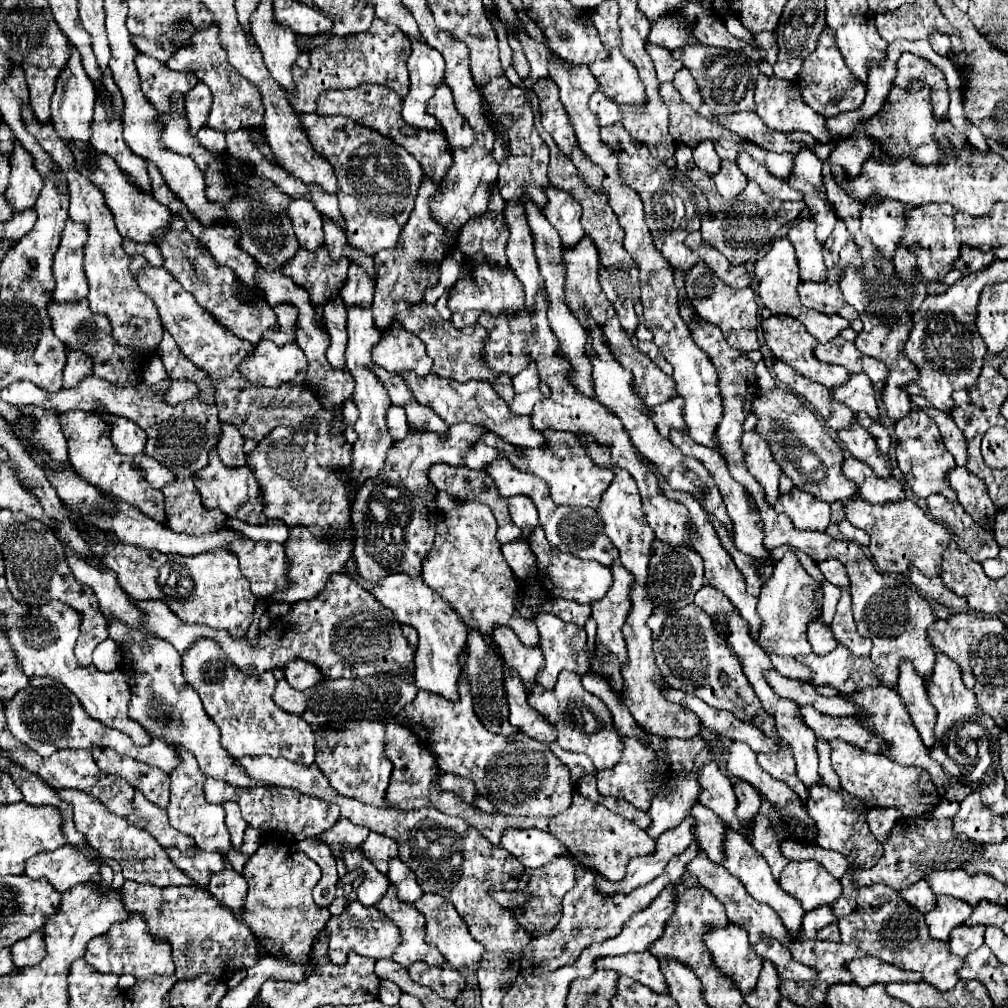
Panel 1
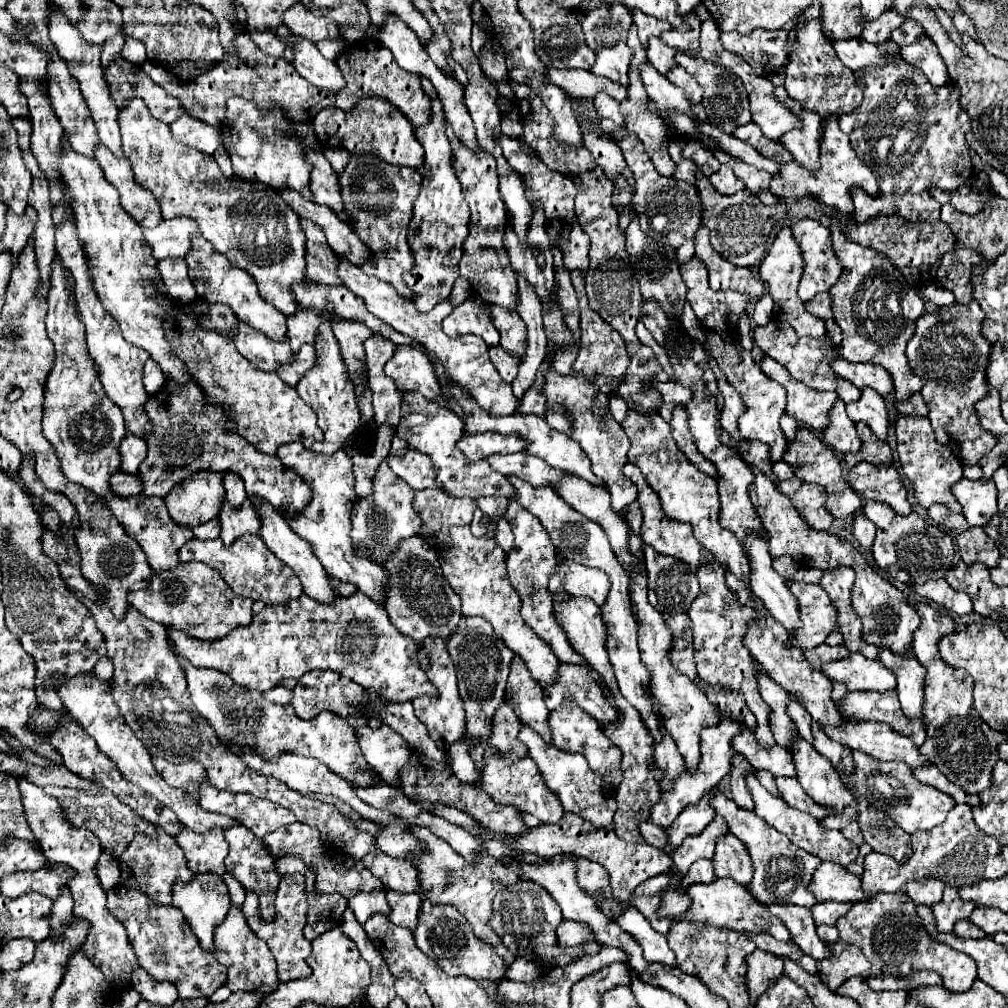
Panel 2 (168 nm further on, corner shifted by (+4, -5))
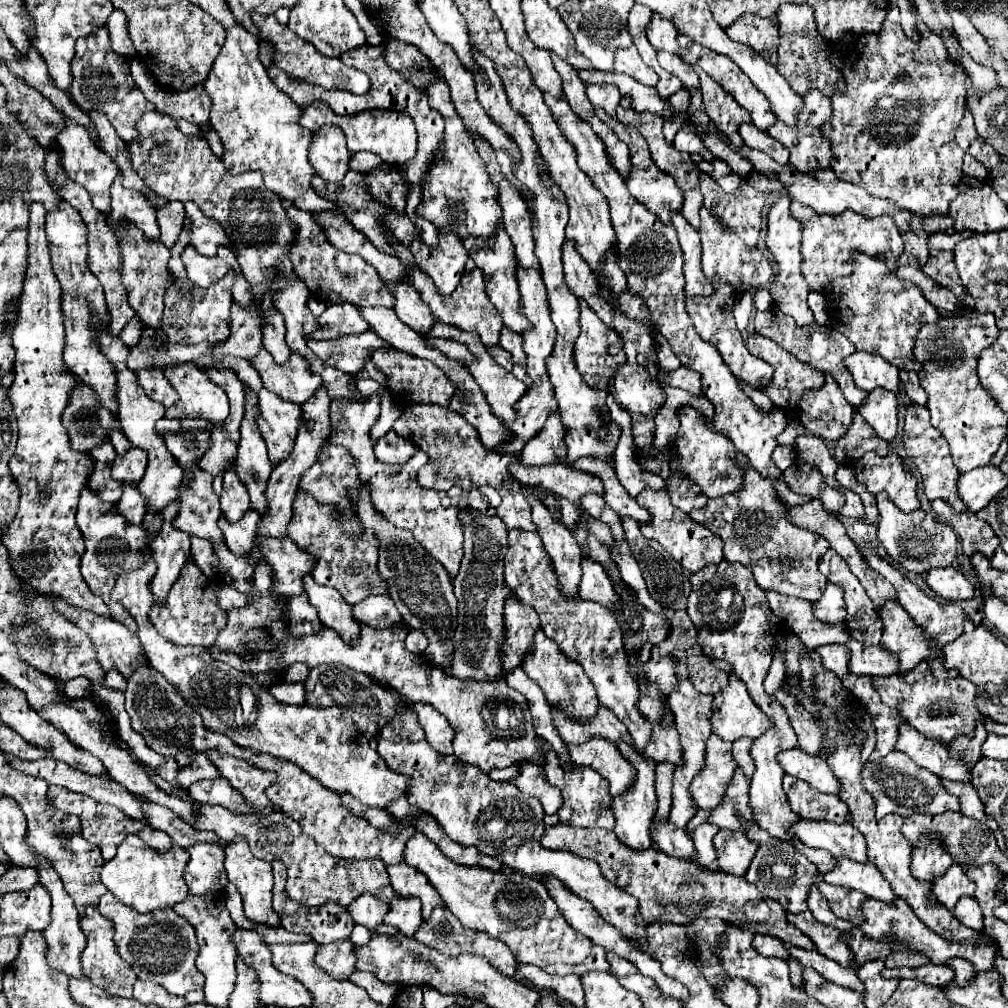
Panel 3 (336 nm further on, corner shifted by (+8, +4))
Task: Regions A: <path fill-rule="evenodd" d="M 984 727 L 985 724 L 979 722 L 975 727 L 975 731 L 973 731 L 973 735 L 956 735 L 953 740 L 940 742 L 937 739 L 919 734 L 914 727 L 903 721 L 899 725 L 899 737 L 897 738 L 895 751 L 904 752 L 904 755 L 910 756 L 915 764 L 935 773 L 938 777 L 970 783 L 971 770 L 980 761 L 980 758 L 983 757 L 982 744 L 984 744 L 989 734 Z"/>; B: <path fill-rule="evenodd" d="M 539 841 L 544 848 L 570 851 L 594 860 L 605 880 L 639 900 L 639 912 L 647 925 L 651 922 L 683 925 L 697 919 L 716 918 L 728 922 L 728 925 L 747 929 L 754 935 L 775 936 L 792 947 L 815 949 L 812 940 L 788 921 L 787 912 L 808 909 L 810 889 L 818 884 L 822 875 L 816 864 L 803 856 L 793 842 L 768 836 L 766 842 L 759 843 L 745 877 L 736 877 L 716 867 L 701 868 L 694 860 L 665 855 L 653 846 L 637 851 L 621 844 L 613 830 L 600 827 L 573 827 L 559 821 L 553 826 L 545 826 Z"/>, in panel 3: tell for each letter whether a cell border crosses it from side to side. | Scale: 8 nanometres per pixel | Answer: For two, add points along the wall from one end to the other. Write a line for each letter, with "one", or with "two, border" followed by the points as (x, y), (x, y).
A: two, border (939, 742), (952, 756), (960, 759), (970, 771)
B: two, border (744, 877), (764, 896), (775, 899), (787, 911)

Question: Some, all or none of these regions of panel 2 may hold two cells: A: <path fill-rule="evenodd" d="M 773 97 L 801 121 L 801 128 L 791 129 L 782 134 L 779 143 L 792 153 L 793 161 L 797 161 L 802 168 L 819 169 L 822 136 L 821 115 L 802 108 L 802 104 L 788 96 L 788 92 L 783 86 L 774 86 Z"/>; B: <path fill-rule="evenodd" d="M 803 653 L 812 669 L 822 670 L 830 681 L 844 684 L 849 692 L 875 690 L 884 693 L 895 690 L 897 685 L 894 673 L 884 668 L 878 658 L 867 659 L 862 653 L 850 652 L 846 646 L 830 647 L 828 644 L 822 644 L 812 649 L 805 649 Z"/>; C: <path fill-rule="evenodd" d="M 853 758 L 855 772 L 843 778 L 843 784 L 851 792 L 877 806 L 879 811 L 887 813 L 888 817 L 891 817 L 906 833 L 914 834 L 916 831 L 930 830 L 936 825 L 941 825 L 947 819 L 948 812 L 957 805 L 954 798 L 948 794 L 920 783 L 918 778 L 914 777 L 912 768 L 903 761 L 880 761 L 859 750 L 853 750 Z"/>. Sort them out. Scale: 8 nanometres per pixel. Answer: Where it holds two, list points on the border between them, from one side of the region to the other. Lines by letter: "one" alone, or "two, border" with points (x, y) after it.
A: one
B: two, border (851, 653), (844, 658), (829, 661), (822, 669)
C: one

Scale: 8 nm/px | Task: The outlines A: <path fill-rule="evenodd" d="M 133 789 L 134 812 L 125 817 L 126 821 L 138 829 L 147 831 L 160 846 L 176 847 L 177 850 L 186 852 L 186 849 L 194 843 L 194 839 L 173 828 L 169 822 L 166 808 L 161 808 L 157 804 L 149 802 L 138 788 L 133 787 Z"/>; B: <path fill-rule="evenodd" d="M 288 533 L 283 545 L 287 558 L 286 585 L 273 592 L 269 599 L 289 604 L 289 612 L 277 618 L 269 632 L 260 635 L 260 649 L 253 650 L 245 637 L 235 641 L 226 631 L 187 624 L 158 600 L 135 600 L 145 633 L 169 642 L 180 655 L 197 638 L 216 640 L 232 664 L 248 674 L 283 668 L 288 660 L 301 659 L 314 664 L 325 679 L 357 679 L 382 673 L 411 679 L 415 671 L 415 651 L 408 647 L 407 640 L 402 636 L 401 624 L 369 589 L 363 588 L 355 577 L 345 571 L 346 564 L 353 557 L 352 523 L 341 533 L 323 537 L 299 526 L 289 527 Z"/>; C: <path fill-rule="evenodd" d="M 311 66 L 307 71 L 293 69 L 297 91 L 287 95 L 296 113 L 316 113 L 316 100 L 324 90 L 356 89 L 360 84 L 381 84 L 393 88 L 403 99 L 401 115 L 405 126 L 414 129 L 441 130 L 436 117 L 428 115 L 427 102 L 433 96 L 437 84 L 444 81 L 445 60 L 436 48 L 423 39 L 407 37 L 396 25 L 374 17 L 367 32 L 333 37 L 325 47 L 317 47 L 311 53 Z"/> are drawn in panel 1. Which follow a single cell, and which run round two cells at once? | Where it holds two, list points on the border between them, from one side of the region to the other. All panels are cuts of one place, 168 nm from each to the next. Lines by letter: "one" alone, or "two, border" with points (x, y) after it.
A: one
B: two, border (344, 571), (334, 572), (317, 595), (289, 605)
C: two, border (409, 37), (410, 53), (406, 60), (408, 91), (403, 99)

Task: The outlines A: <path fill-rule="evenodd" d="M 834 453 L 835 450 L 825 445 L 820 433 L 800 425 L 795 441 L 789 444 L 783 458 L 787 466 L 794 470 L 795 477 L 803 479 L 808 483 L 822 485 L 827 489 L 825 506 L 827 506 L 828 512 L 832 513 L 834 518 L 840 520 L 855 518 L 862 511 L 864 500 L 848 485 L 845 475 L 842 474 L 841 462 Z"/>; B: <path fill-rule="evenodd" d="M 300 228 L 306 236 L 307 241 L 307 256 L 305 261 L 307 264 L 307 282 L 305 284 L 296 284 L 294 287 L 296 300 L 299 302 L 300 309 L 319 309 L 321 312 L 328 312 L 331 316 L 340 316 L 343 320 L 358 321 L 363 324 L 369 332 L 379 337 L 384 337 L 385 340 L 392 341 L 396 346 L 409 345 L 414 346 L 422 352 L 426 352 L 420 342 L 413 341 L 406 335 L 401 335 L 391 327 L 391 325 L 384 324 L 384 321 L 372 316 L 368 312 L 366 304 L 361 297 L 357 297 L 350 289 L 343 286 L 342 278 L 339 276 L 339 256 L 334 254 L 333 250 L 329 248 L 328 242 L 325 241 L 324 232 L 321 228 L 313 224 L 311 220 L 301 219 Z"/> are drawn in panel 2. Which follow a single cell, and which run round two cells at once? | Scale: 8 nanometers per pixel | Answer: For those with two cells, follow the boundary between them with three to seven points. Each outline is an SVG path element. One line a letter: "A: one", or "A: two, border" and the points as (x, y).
A: one
B: two, border (307, 282), (325, 284), (342, 286)

